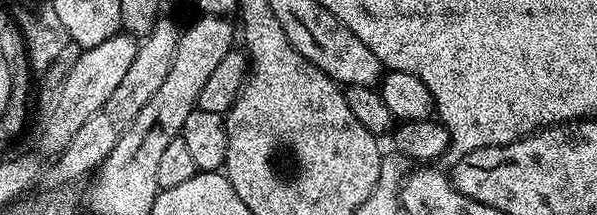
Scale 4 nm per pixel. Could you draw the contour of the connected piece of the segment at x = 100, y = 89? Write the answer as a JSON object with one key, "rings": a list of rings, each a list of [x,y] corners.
{"rings":[[[119,34],[100,42],[100,46],[92,46],[83,50],[80,58],[76,58],[76,66],[72,66],[72,74],[64,82],[64,90],[56,102],[56,110],[45,117],[42,123],[42,137],[38,144],[49,154],[63,152],[72,142],[76,130],[92,117],[104,102],[112,95],[112,90],[123,81],[124,74],[131,68],[132,60],[136,57],[139,41],[130,34]]]}

